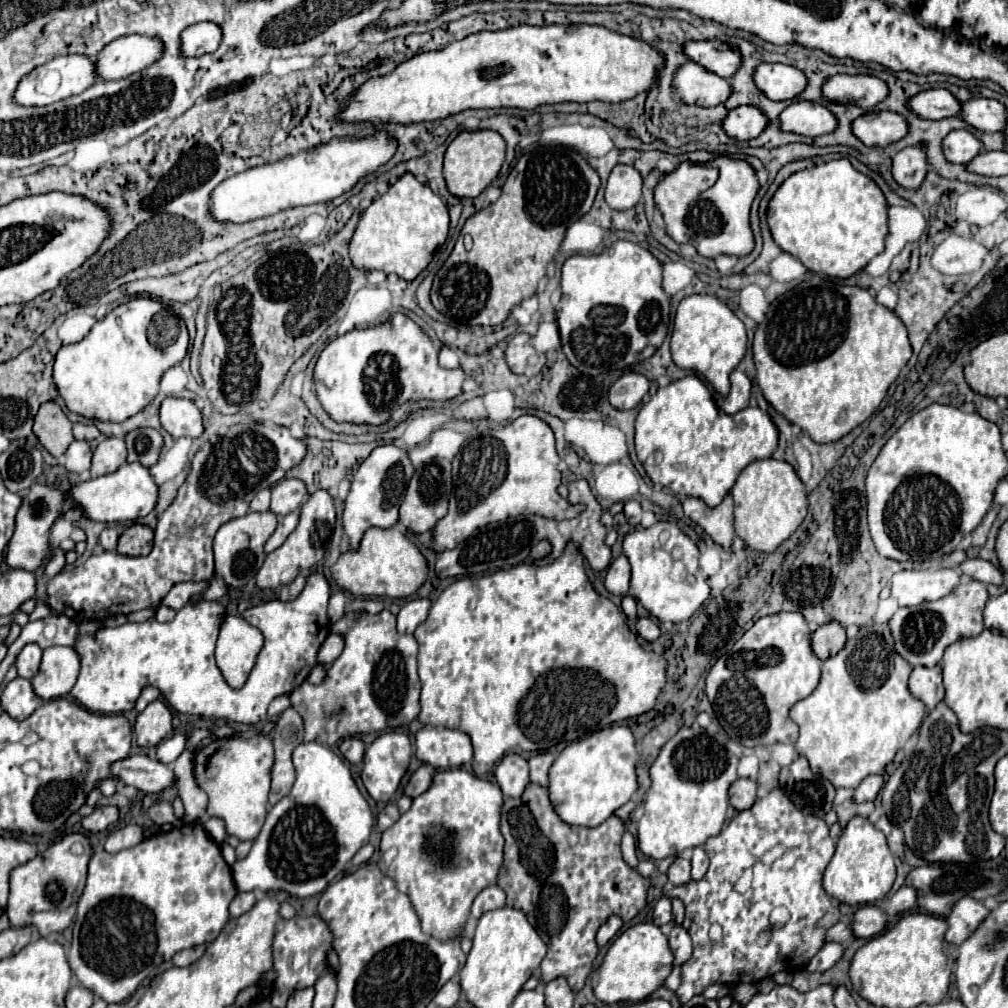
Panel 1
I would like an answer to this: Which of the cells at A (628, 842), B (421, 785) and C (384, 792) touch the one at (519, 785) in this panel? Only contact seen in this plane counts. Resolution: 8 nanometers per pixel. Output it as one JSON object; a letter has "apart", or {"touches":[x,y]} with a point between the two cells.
{"A":"apart","B":"apart","C":"apart"}

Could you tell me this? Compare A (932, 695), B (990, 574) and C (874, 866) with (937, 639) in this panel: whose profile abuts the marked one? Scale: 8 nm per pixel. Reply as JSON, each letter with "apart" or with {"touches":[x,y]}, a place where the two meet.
{"A":{"touches":[926,666]},"B":{"touches":[976,580]},"C":"apart"}

